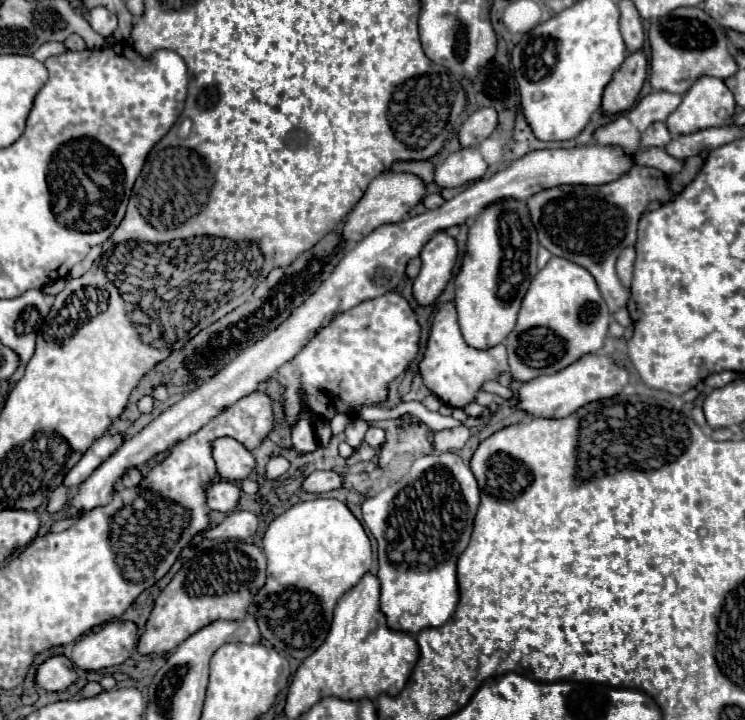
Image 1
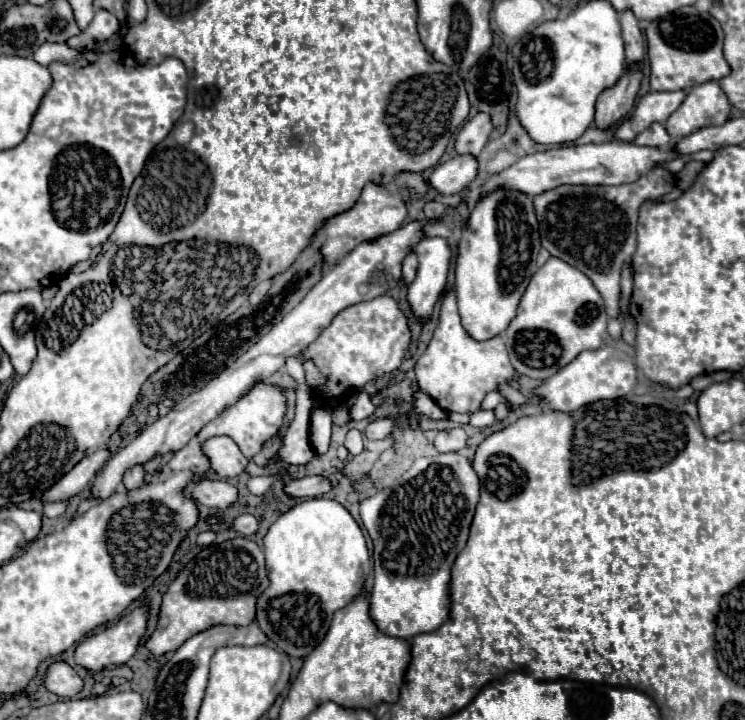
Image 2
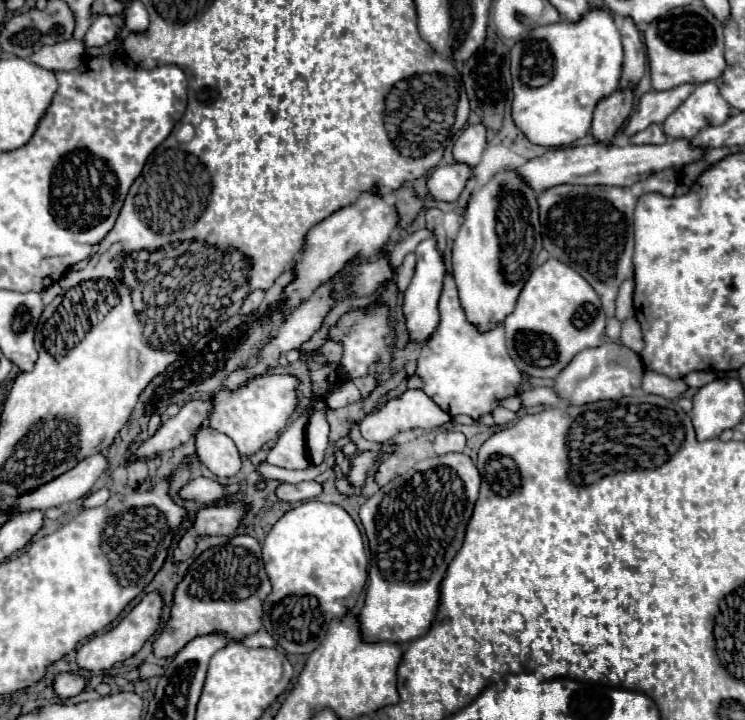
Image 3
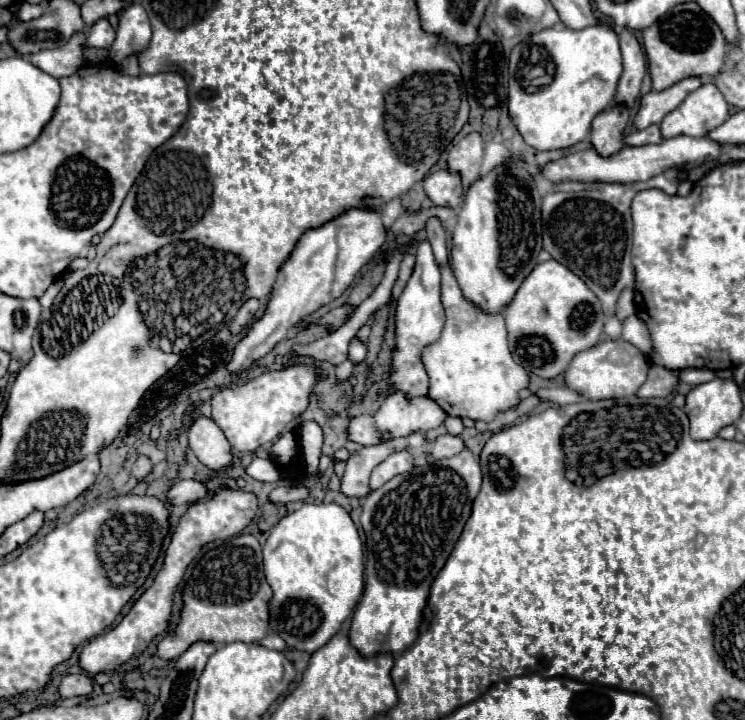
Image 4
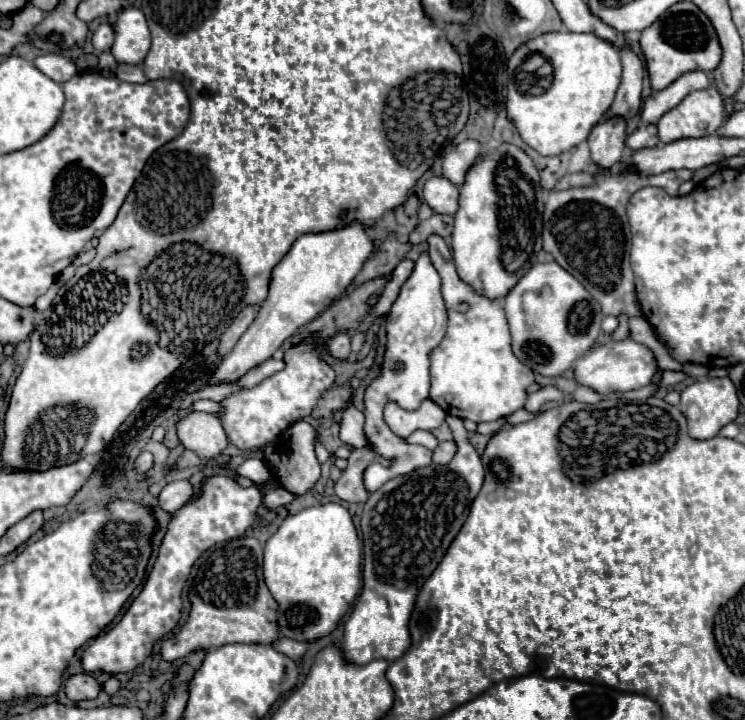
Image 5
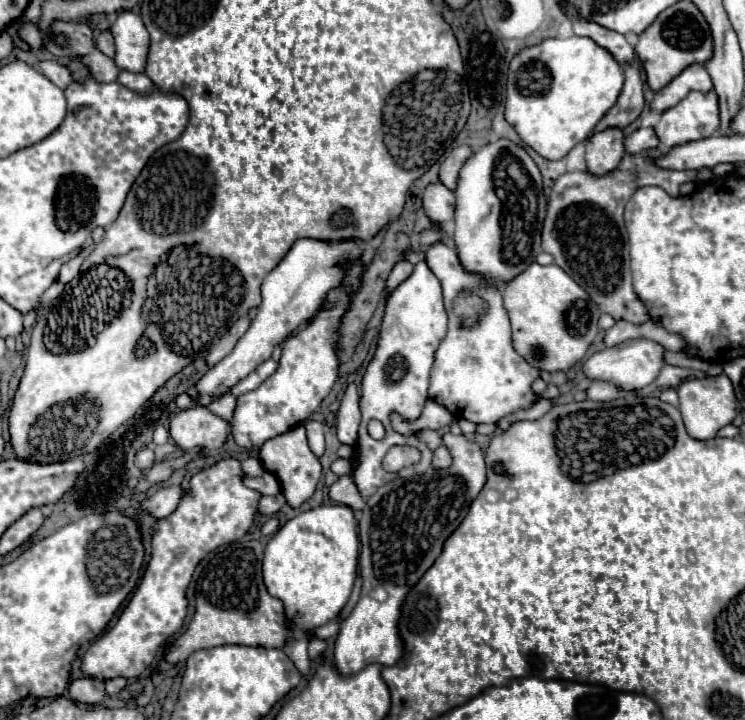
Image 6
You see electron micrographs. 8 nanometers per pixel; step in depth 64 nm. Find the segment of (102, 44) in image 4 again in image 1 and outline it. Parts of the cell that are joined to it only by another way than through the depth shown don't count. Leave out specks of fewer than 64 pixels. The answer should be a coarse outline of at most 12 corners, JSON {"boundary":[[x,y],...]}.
{"boundary":[[106,8],[88,14],[92,28],[108,38],[116,30],[116,18]]}

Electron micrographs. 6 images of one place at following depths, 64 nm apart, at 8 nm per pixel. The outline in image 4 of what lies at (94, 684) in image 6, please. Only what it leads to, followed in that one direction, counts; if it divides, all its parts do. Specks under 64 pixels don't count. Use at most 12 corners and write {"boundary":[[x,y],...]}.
{"boundary":[[82,674],[62,678],[58,690],[62,698],[86,696],[92,680]]}

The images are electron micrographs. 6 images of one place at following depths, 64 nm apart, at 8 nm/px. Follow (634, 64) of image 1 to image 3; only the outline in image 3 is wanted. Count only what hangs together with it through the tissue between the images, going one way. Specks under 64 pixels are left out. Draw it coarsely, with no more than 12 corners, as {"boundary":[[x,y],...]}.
{"boundary":[[618,88],[594,110],[592,136],[610,144],[630,116],[634,90]]}

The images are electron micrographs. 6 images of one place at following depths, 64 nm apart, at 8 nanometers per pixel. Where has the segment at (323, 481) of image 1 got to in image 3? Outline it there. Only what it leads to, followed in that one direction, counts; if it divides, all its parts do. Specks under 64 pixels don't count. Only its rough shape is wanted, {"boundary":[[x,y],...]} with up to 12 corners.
{"boundary":[[282,482],[280,500],[304,502],[322,494],[320,482]]}

